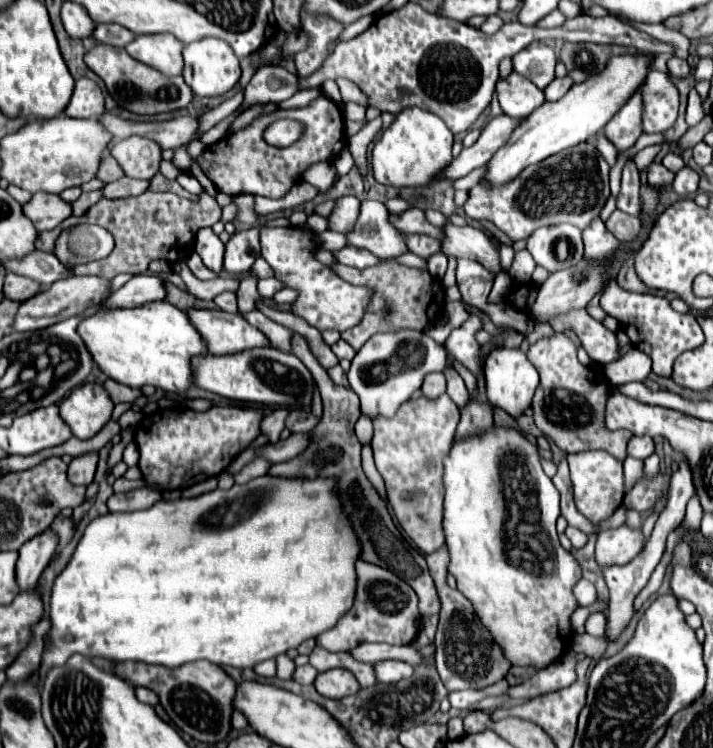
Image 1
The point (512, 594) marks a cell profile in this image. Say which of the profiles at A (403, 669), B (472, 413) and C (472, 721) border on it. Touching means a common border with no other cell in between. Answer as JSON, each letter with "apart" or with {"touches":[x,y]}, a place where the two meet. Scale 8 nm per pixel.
{"A":"apart","B":{"touches":[475,434]},"C":"apart"}

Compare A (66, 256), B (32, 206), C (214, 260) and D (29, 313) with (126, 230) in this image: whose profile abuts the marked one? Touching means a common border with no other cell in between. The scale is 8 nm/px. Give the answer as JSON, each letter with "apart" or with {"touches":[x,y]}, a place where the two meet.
{"A":{"touches":[88,223]},"B":{"touches":[56,226]},"C":{"touches":[196,235]},"D":{"touches":[91,275]}}

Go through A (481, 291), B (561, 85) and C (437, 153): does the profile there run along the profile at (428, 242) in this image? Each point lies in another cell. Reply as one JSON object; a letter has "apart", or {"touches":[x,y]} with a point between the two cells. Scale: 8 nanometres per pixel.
{"A":"apart","B":"apart","C":"apart"}

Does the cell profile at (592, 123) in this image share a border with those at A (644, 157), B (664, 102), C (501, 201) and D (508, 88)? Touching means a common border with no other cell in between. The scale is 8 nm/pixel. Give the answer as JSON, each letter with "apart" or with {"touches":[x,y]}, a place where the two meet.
{"A":"apart","B":{"touches":[645,79]},"C":{"touches":[539,162]},"D":{"touches":[534,110]}}

